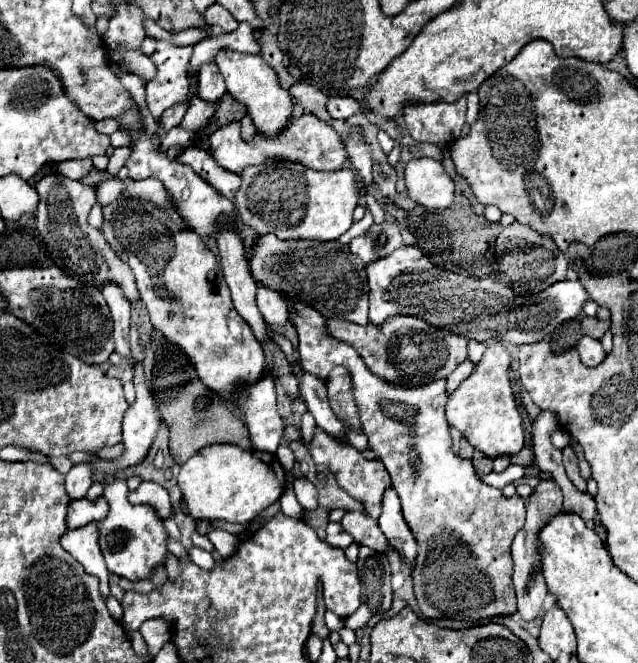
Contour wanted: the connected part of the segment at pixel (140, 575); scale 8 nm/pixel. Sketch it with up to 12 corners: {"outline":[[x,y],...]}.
{"outline":[[125,480],[105,483],[100,548],[112,574],[150,580],[168,532]]}

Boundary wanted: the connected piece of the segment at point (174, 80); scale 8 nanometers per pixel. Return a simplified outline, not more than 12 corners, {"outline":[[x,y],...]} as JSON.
{"outline":[[158,40],[146,84],[154,120],[190,96],[192,46]]}

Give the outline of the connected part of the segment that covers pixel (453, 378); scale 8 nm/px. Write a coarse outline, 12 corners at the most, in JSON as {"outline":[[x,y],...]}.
{"outline":[[464,360],[450,376],[448,376],[448,392],[474,370],[474,362]]}

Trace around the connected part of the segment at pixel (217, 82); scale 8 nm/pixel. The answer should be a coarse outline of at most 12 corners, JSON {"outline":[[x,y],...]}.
{"outline":[[214,62],[200,68],[200,98],[214,102],[226,84]]}

